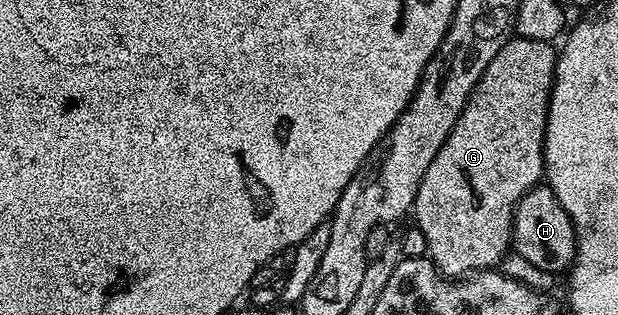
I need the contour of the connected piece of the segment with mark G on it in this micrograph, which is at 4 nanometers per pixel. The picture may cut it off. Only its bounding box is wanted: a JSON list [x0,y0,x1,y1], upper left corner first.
[410,36,557,279]

